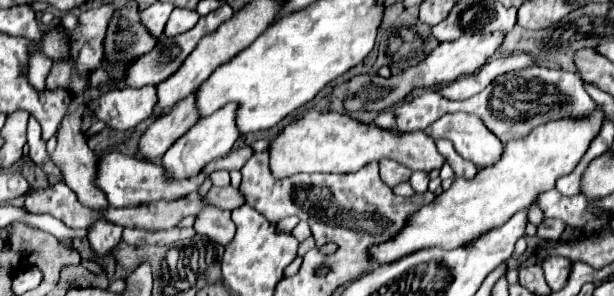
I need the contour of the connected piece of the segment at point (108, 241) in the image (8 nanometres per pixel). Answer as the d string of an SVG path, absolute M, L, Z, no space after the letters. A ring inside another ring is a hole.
M106 220L100 222L100 224L92 224L90 228L90 234L88 234L88 242L90 242L90 250L92 250L92 258L94 260L100 260L104 256L108 256L114 246L120 242L122 238L122 230L120 226L114 226L114 224L108 224Z

